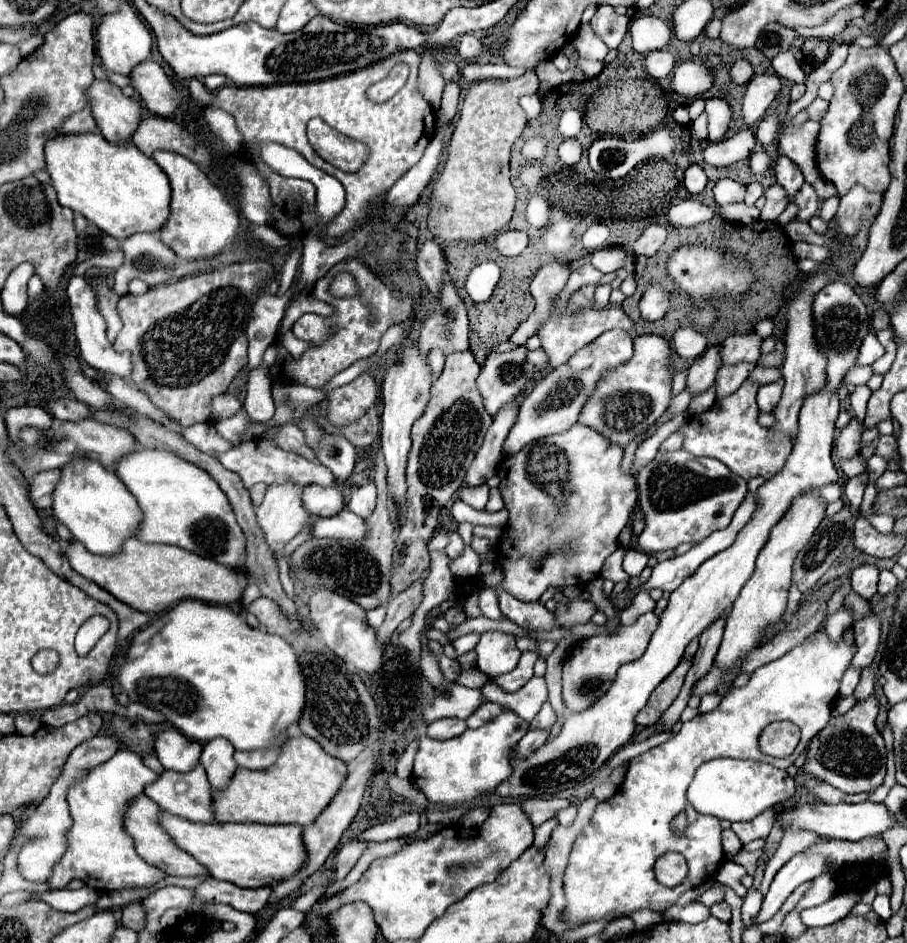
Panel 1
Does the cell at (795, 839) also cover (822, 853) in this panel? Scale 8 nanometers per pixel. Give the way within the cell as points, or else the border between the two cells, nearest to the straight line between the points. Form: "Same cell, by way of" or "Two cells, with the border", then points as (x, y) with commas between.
Two cells, with the border (763, 896), (769, 891), (776, 873), (794, 855), (802, 853), (808, 847), (817, 844), (821, 841), (821, 838)

